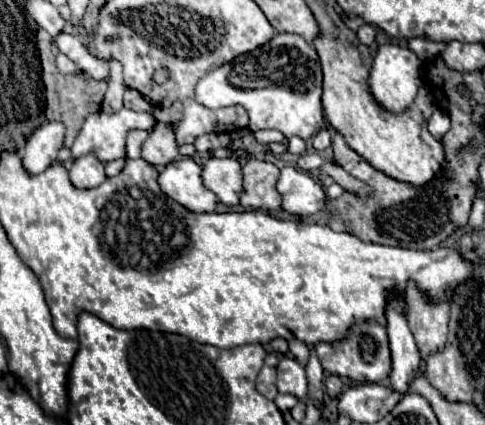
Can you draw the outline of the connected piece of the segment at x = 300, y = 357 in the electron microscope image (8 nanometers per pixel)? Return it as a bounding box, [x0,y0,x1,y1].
[288,340,310,366]

